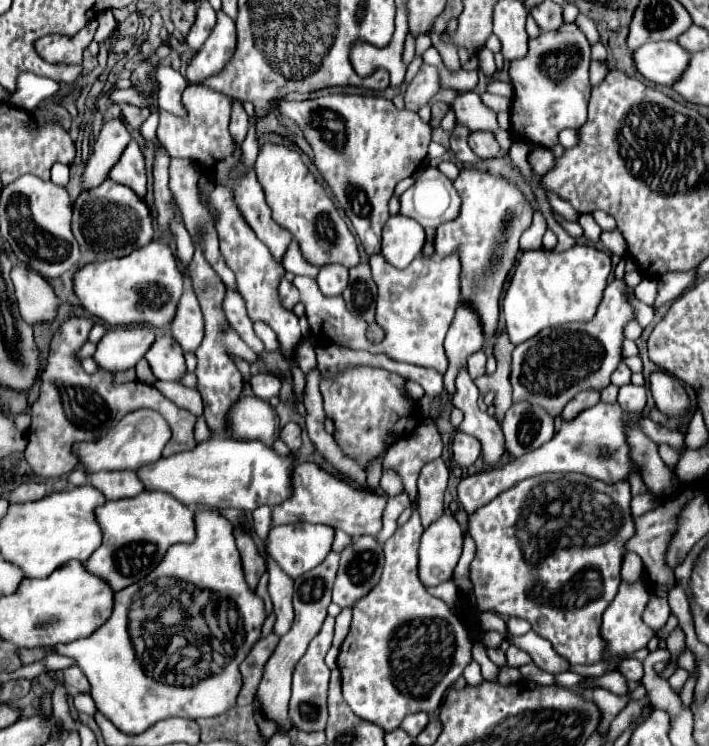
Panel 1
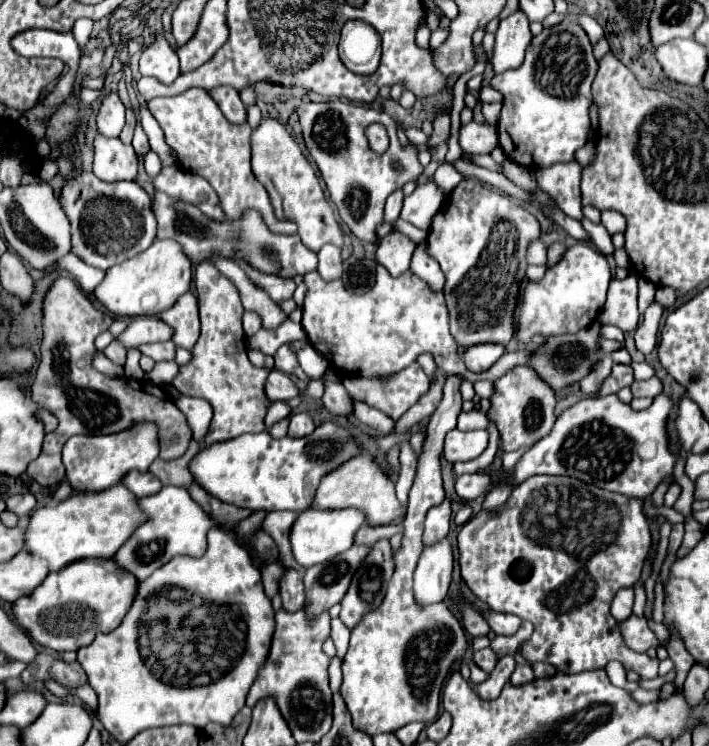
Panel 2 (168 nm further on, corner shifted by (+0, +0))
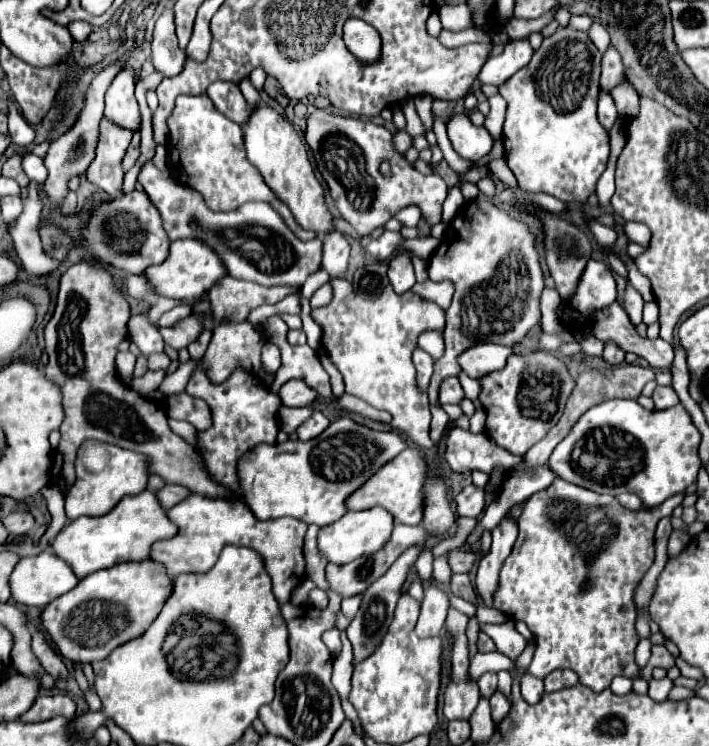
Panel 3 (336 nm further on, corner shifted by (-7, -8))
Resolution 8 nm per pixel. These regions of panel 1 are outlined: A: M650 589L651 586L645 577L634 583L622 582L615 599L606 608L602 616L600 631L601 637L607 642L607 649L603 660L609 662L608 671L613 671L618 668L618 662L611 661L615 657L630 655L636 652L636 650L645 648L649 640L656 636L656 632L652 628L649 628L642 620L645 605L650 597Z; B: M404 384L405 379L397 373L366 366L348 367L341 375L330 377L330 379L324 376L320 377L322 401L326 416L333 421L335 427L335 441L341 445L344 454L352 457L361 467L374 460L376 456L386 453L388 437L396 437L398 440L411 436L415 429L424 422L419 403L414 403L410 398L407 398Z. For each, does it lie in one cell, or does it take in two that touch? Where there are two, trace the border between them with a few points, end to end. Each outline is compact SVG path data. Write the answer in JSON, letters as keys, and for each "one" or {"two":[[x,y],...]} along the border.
{"A":"one","B":"one"}

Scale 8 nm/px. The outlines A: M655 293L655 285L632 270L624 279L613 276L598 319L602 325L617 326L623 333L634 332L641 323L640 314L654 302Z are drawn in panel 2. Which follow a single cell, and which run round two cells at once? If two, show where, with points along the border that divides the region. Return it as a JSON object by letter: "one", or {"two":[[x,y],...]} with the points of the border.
{"A":{"two":[[639,277],[637,280],[637,308],[640,313]]}}

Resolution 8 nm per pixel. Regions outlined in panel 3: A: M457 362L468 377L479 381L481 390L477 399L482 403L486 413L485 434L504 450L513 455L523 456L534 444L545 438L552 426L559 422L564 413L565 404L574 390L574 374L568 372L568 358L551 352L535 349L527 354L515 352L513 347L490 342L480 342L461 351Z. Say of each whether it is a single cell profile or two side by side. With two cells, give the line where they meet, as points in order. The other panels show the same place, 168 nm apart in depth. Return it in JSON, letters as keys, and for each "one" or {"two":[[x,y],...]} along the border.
{"A":{"two":[[514,350],[499,369],[485,373],[479,380]]}}

